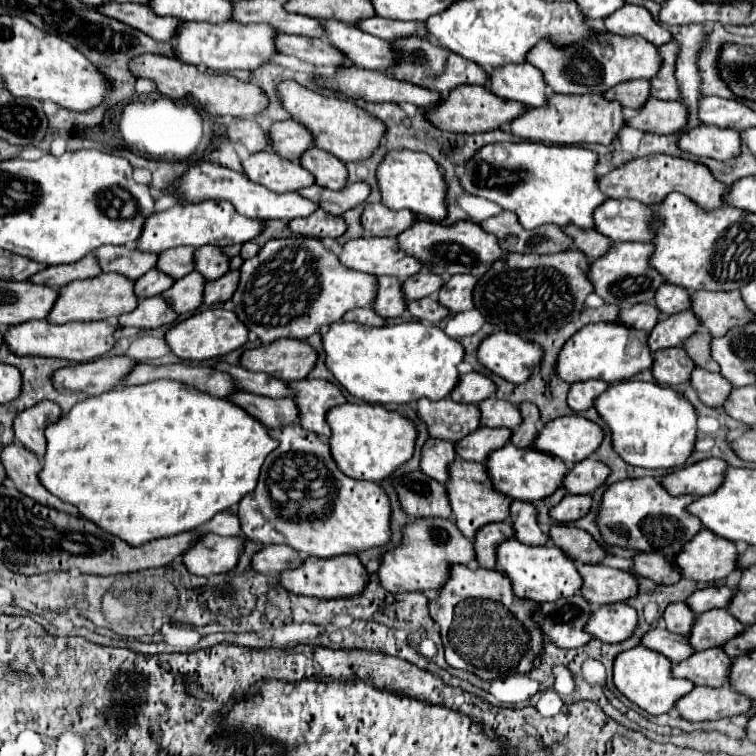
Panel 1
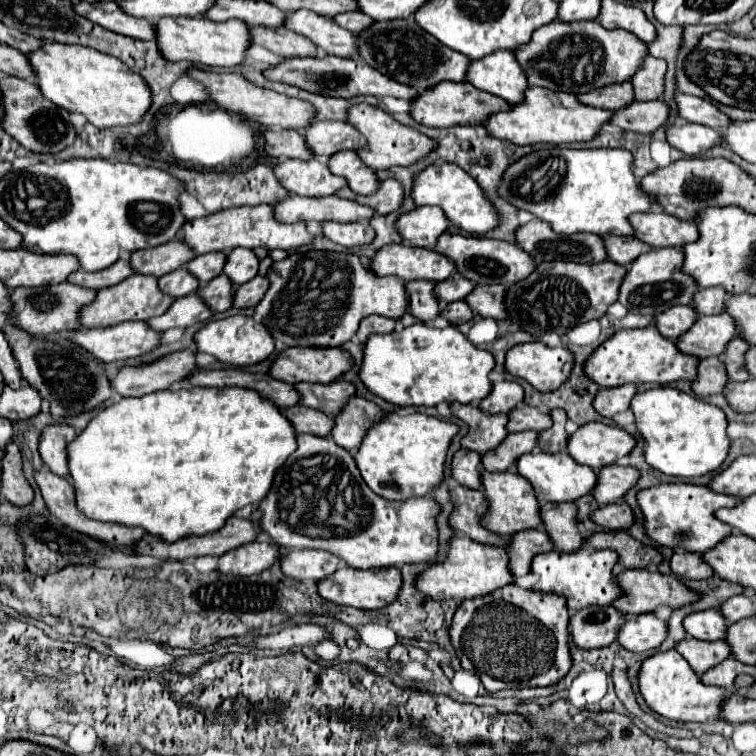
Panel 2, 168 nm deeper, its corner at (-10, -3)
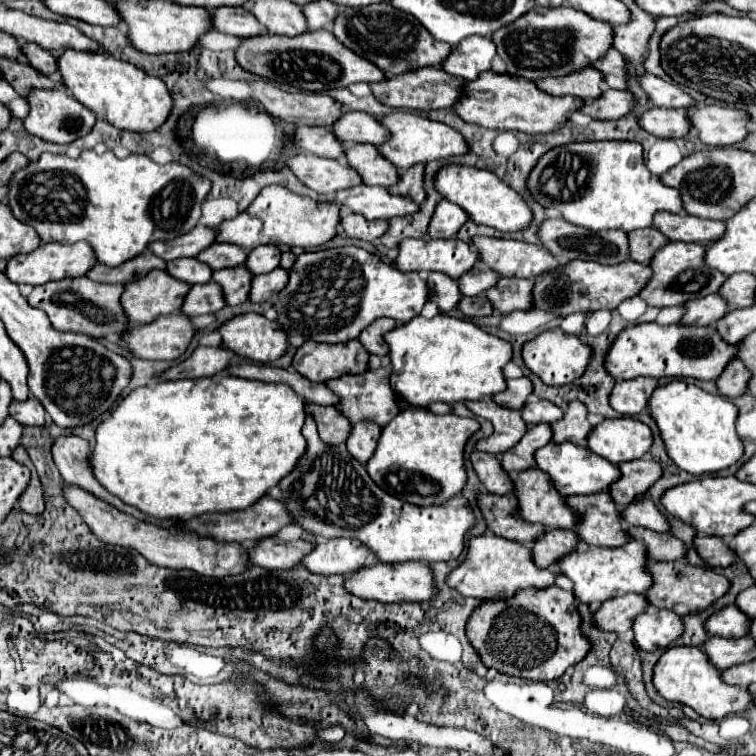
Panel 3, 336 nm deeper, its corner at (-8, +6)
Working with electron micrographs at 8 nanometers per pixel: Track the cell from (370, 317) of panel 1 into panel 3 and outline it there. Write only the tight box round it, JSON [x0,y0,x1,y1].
[358,317,396,357]

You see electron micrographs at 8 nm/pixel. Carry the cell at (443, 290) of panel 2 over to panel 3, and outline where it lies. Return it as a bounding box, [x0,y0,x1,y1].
[458,269,500,295]

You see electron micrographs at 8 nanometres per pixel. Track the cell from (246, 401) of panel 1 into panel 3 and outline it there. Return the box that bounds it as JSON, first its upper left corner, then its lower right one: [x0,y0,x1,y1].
[306,403,350,445]

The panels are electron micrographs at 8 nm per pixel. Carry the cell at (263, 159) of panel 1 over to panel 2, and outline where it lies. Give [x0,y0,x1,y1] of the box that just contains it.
[274,158,348,196]

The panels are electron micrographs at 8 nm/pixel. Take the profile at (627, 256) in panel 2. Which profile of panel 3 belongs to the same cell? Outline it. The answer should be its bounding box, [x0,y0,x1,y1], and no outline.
[628,227,666,263]

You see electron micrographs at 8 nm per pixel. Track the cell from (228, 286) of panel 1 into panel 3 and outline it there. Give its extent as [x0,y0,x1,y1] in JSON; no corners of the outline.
[248,267,288,303]

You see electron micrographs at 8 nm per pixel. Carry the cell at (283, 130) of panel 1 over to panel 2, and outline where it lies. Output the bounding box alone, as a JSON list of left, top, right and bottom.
[302,122,366,156]

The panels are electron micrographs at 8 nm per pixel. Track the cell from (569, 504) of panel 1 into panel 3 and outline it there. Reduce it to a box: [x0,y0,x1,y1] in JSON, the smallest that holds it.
[622,495,668,533]

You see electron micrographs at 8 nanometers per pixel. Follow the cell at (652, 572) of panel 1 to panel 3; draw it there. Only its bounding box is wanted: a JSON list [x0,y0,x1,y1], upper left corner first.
[694,535,734,567]

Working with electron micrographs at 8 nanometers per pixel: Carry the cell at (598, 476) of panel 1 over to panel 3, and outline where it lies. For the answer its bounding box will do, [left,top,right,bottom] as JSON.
[610,459,662,509]

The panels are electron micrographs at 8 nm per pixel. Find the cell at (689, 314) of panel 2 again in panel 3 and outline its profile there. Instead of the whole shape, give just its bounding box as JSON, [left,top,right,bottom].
[680,295,728,325]

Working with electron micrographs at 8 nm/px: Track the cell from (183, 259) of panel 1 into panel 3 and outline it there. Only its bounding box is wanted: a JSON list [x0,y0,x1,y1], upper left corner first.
[196,243,246,271]

